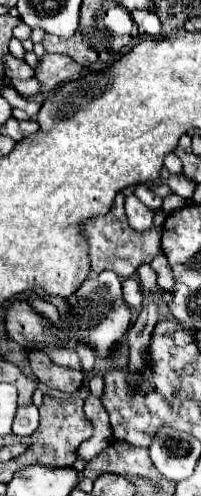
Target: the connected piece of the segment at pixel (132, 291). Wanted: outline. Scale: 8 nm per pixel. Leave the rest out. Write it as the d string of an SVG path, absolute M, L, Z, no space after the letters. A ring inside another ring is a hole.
M125 279L123 281L123 297L131 309L139 309L143 303L143 293L141 285L135 279Z

